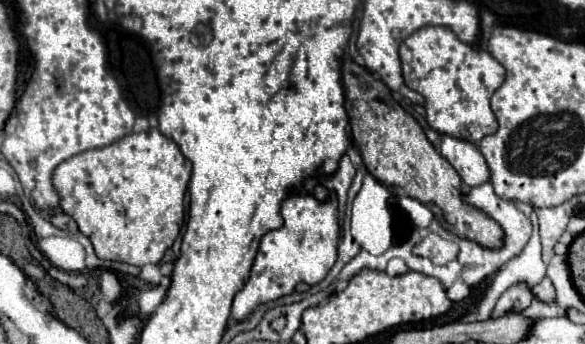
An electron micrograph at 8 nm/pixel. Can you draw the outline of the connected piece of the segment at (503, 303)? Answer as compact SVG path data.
M520 282L520 284L514 284L512 288L508 288L500 300L496 302L494 310L492 310L492 318L500 318L508 312L522 312L530 306L534 294L530 290L530 286L526 282Z

